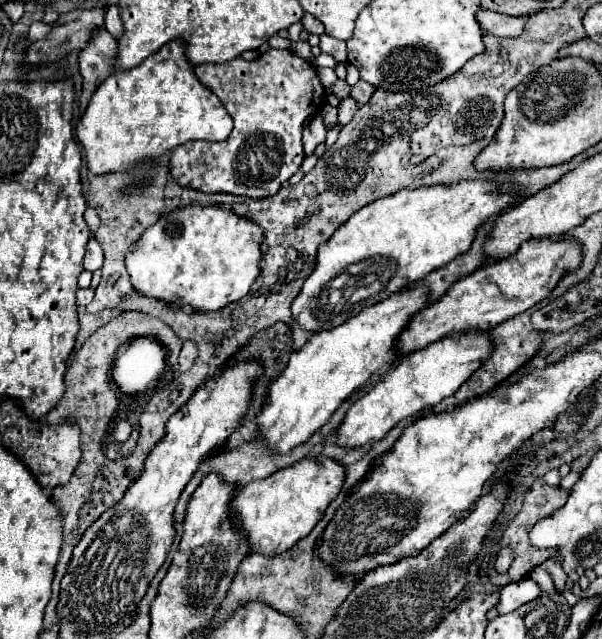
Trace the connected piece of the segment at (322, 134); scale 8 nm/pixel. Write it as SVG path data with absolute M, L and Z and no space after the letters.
M316 114L304 128L304 154L310 156L318 144L322 144L326 140L326 126L322 122L322 116Z

